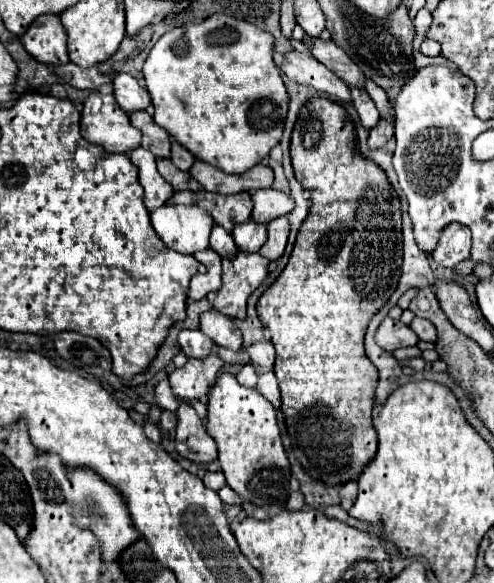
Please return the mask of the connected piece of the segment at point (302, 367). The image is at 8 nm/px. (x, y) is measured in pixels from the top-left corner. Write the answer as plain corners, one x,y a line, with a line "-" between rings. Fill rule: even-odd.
309,98
301,106
291,134
291,160
297,180
305,190
311,190
311,210
297,234
285,270
259,298
257,314
263,326
269,328
277,352
275,376
281,388
281,410
293,452
309,476
333,486
359,478
365,464
377,452
371,410
379,376
365,356
363,336
373,314
395,292
401,276
401,202
387,174
359,154
347,110
329,98

